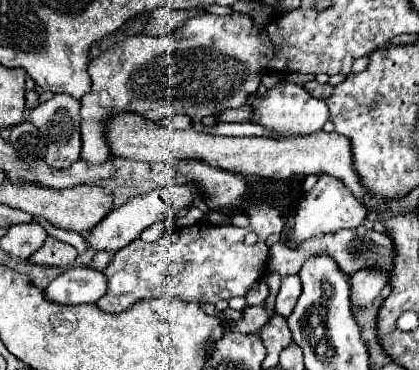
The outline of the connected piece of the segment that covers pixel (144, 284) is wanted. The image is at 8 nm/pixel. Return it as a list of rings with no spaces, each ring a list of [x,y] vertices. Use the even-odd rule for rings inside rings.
[[[262,200],[246,201],[242,212],[248,214],[250,220],[250,225],[244,229],[236,225],[210,225],[208,221],[198,221],[182,229],[166,231],[154,243],[136,239],[116,251],[104,269],[108,291],[96,305],[106,313],[122,313],[142,299],[154,299],[160,295],[174,295],[182,301],[212,305],[222,299],[228,301],[232,297],[246,295],[252,283],[264,275],[268,261],[267,237],[280,234],[285,223],[281,212],[268,203],[262,203]],[[250,231],[256,231],[256,245],[244,243],[244,237]]]

